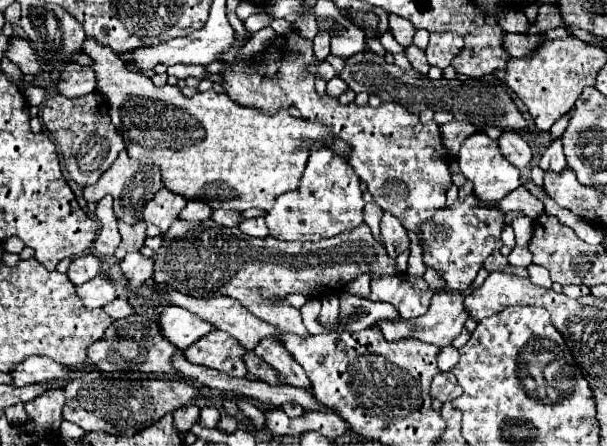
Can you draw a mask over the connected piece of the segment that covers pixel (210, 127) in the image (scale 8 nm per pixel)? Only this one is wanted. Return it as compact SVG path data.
M86 40L86 54L94 60L94 72L98 78L96 90L108 102L108 114L118 134L122 134L126 142L126 152L130 158L140 160L144 164L154 164L162 172L162 182L170 192L184 196L186 200L200 200L208 204L212 210L248 210L260 208L270 210L276 198L288 190L298 188L298 178L302 178L308 152L300 150L300 140L318 140L326 146L334 148L340 156L346 156L348 148L340 140L334 140L330 132L326 132L324 124L308 122L304 118L292 118L288 110L276 114L260 114L252 108L242 108L234 104L226 94L216 94L214 90L184 96L178 86L154 86L152 80L136 70L128 70L126 62L114 54L110 48L94 44L94 40Z

